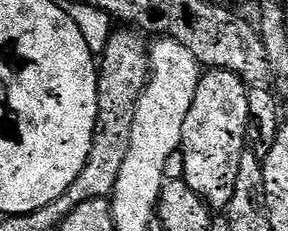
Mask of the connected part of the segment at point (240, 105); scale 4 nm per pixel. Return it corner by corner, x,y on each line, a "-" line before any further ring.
205,70
194,93
194,105
190,105
190,113
186,113
182,124
179,154
184,161
184,183
212,209
227,208
238,181
240,162
246,154
244,143
249,142
249,90
249,84
234,73

